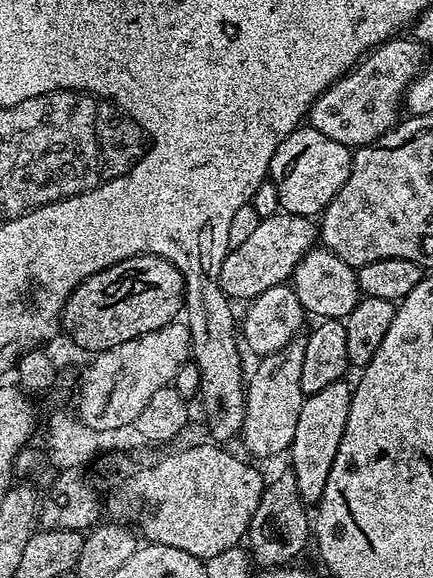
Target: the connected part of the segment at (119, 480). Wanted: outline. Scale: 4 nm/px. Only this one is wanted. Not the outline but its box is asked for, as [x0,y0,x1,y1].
[102,442,266,560]

